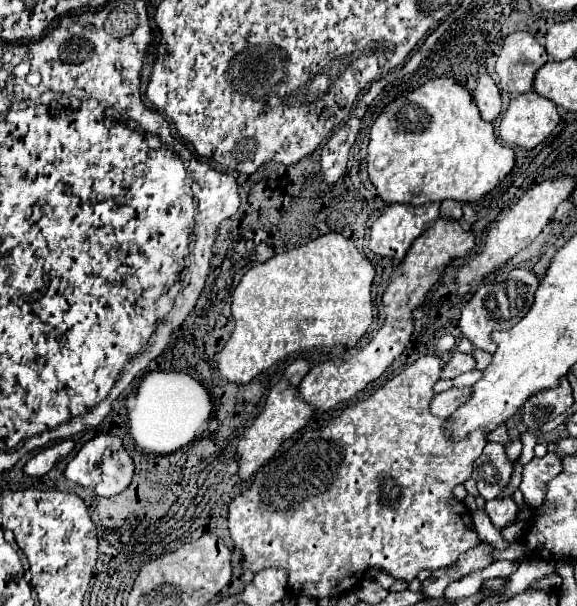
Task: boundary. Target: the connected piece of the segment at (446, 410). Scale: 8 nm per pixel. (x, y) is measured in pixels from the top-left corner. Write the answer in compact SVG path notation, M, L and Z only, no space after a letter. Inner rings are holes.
M469 387L449 389L449 391L435 395L429 409L435 417L445 419L445 417L449 417L449 413L453 413L453 409L457 409L461 405L461 401L465 401L465 397L469 397Z

